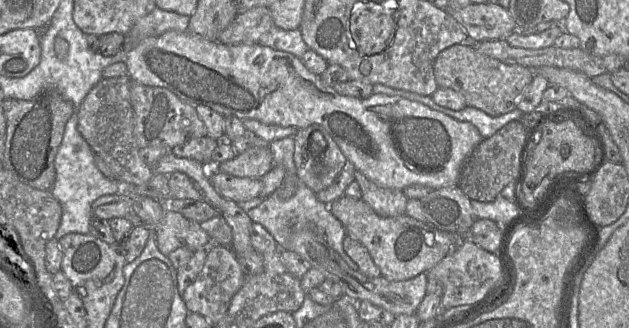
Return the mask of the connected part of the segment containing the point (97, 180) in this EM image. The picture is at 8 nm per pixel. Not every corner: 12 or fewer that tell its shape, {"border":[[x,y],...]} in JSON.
{"border":[[68,120],[52,195],[62,208],[55,239],[89,234],[92,203],[121,195]]}

